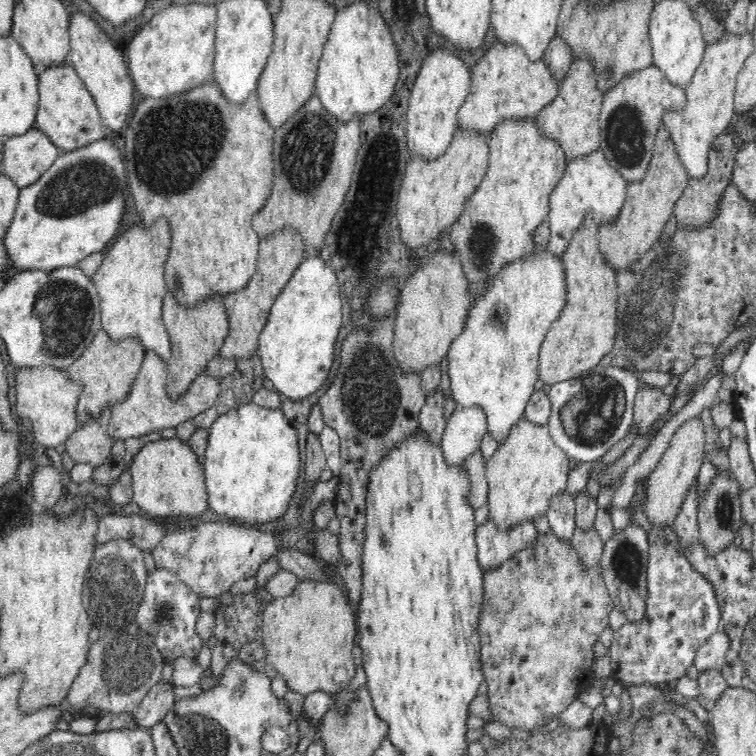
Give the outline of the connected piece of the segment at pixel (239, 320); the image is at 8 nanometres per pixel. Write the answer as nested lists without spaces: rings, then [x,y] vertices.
[[[286,225],[286,232],[282,232],[284,228],[278,229],[278,232],[274,231],[268,234],[270,240],[260,242],[257,267],[253,272],[252,279],[246,283],[246,288],[230,292],[223,298],[229,321],[229,332],[224,338],[225,342],[219,353],[222,359],[234,358],[238,362],[252,359],[258,354],[257,336],[265,326],[273,302],[284,289],[285,283],[289,282],[292,272],[305,258],[302,233],[299,229],[294,228],[292,228],[294,232],[292,232],[292,230],[288,230],[288,226],[290,225]]]

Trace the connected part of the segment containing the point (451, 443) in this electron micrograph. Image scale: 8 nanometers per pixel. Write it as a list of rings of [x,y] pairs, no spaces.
[[[469,405],[454,409],[443,432],[440,445],[448,463],[459,463],[480,448],[487,433],[487,412],[482,407]]]

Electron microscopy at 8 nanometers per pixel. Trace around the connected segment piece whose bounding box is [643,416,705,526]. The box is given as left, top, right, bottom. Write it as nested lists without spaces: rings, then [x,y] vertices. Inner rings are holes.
[[[699,416],[684,422],[675,431],[659,463],[646,478],[643,511],[651,524],[655,526],[675,524],[677,508],[681,506],[685,490],[696,480],[704,459],[704,426]]]

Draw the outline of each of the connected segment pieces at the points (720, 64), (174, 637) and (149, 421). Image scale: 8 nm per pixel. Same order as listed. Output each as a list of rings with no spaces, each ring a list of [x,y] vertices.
[[[747,30],[721,38],[717,43],[706,45],[700,66],[685,88],[686,102],[681,109],[669,108],[664,114],[662,125],[670,130],[672,142],[678,150],[680,162],[690,177],[701,177],[708,166],[709,144],[736,117],[735,88],[740,68],[753,50],[753,33]]]
[[[156,567],[154,572],[148,572],[143,600],[138,605],[135,619],[126,626],[126,633],[137,635],[139,628],[147,631],[161,657],[168,662],[173,663],[178,656],[196,660],[202,650],[202,638],[196,632],[196,620],[201,614],[200,599],[176,574],[163,567]]]
[[[148,351],[141,363],[140,370],[133,376],[133,382],[124,399],[120,399],[110,408],[107,430],[113,440],[128,440],[144,436],[149,432],[161,432],[168,428],[176,429],[190,419],[199,416],[213,406],[221,393],[221,383],[208,375],[205,370],[193,379],[188,390],[179,397],[167,394],[167,363],[154,351]]]

